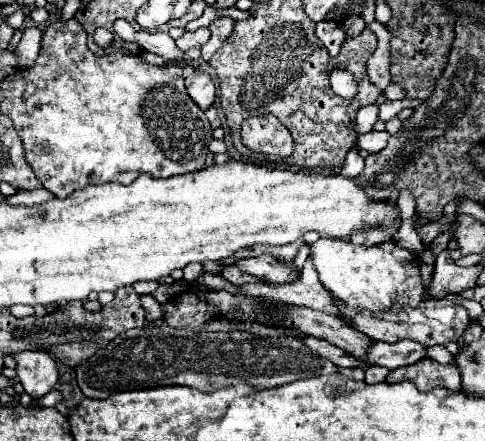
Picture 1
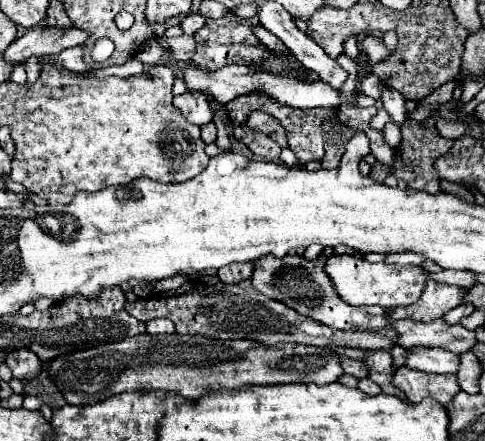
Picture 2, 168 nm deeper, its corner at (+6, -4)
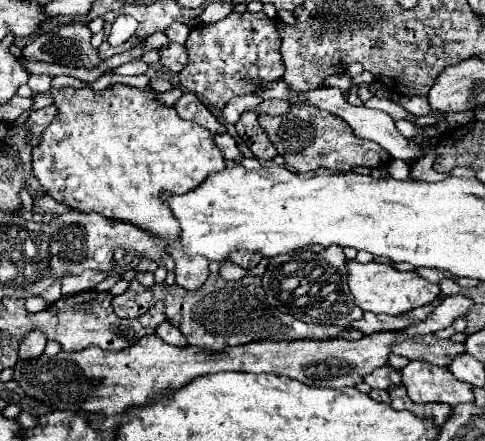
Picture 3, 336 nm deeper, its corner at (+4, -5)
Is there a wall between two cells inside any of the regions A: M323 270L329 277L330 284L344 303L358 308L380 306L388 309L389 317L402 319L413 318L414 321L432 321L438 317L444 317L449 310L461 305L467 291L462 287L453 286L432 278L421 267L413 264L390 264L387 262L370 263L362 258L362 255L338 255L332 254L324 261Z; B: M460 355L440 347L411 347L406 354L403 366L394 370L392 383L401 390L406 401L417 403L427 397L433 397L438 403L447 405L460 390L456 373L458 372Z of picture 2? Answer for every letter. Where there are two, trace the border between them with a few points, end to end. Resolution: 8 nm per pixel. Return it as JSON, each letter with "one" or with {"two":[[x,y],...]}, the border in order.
{"A":{"two":[[429,275],[422,288],[420,297],[408,305],[401,305],[388,310]]},"B":{"two":[[401,366],[431,373],[455,374]]}}

